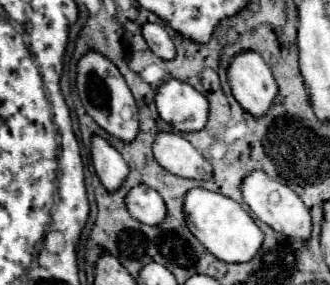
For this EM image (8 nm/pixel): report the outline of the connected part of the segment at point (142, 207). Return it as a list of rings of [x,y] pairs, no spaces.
[[[137,185],[135,189],[129,191],[127,207],[129,207],[129,213],[145,225],[159,225],[167,215],[163,197],[147,185]]]

